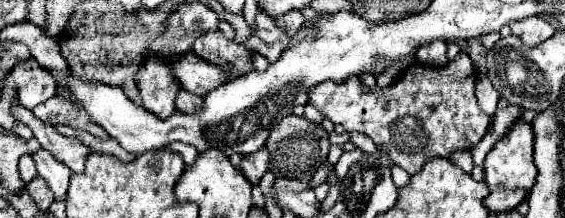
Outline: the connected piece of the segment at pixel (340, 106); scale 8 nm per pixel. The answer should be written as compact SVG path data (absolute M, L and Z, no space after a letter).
M461 51L453 61L445 63L443 67L429 67L429 65L411 65L403 75L389 87L375 87L371 91L363 91L359 77L349 77L349 81L335 83L325 81L309 91L309 103L323 113L323 117L331 119L333 123L343 125L349 133L361 131L373 139L379 147L387 147L389 159L405 169L409 175L415 175L429 159L443 157L449 159L455 151L471 151L481 137L487 133L491 117L479 107L475 97L475 67L465 51Z

